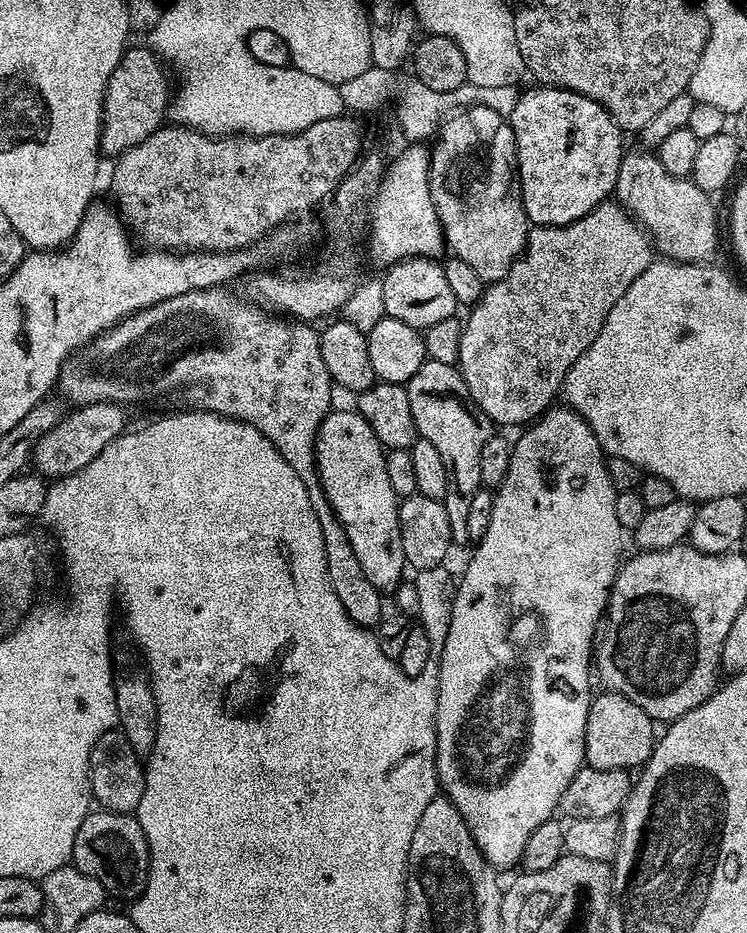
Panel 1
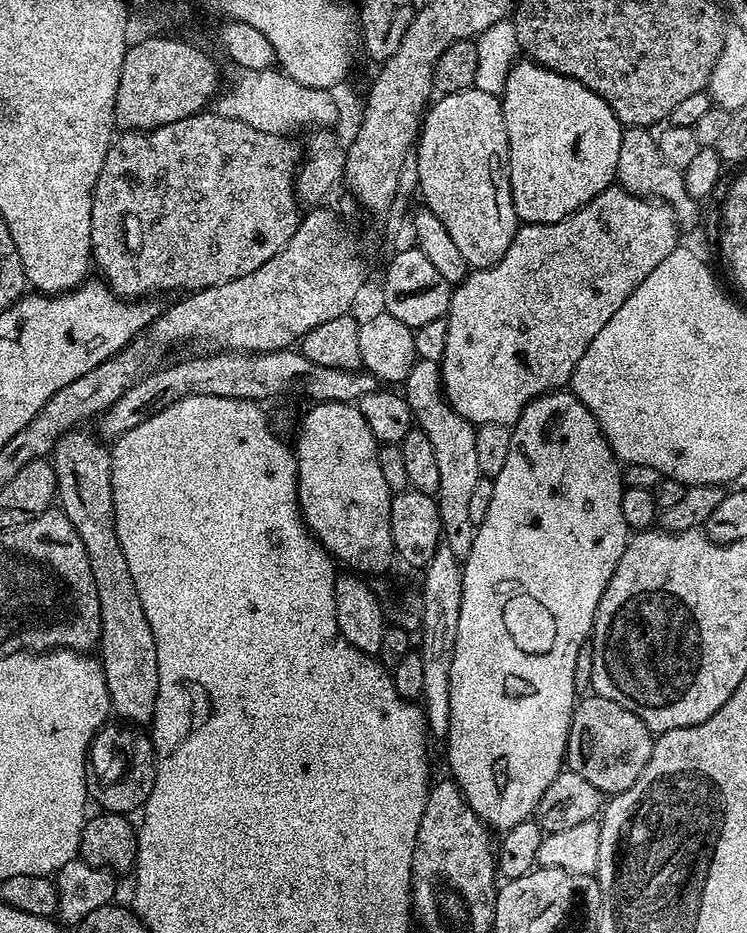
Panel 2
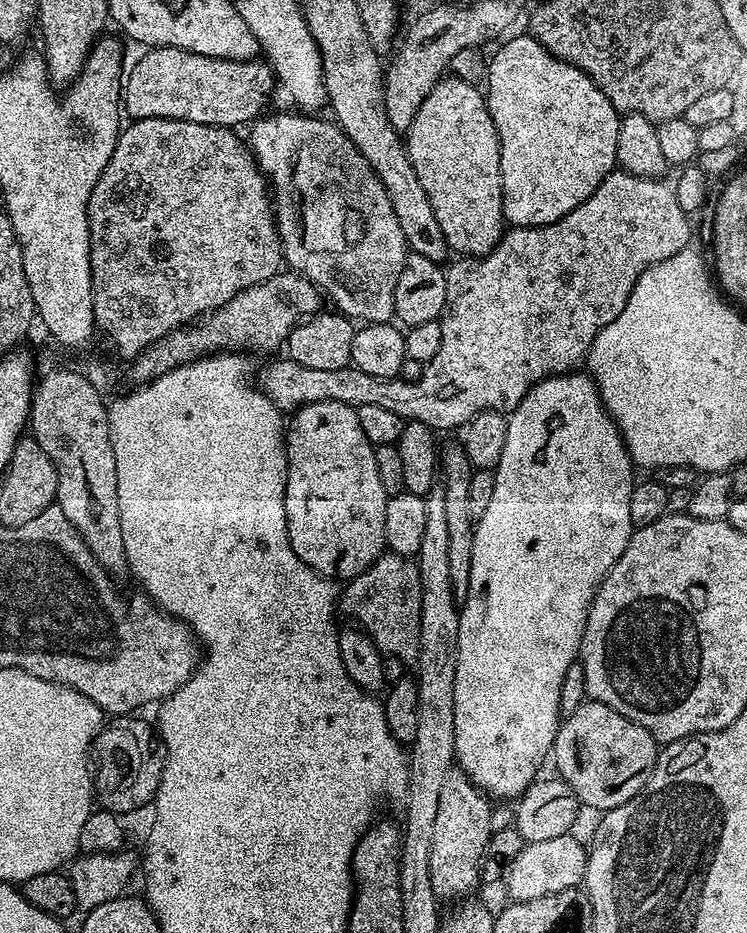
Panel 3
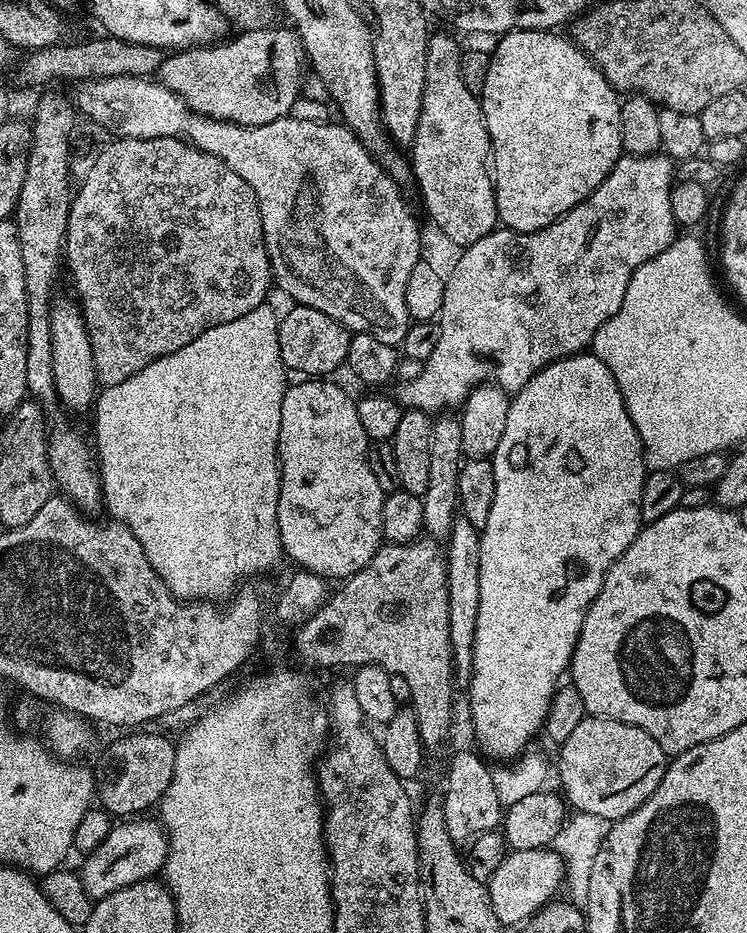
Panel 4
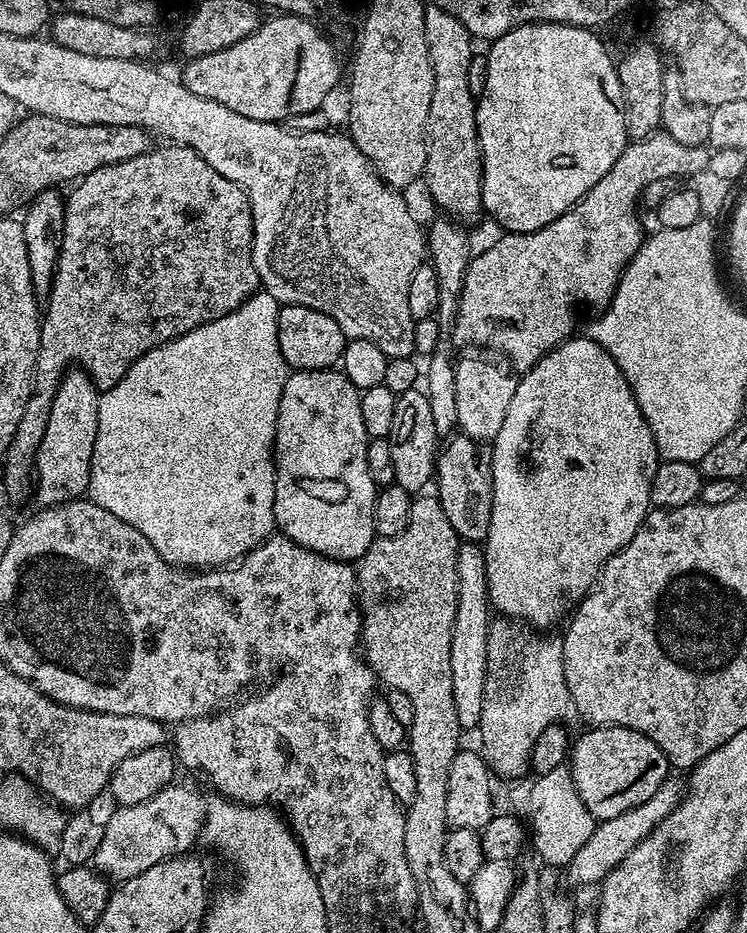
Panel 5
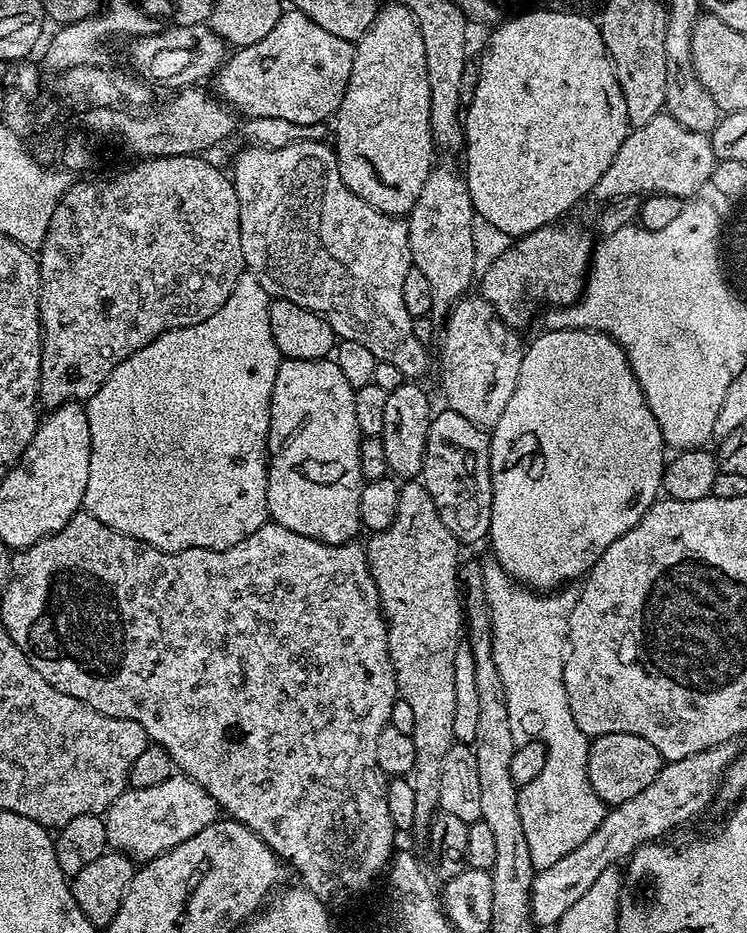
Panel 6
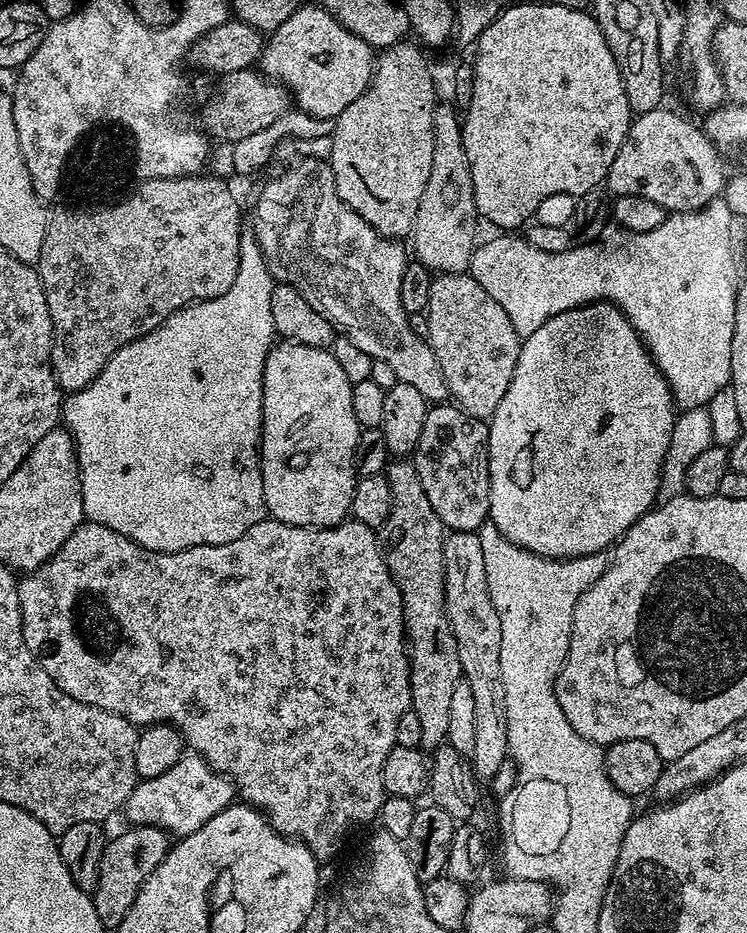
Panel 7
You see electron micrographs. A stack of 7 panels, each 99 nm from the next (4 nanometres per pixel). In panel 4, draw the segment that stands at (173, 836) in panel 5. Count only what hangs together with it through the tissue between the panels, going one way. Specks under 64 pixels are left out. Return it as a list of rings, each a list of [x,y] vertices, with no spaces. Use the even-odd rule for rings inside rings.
[[[128,818],[117,823],[106,838],[106,842],[102,842],[102,846],[98,846],[83,857],[84,865],[78,868],[78,875],[86,894],[93,902],[114,894],[114,890],[122,890],[131,884],[155,877],[163,869],[164,858],[168,853],[168,838],[164,835],[163,827],[155,819],[152,819],[153,821],[144,819],[148,818]]]

